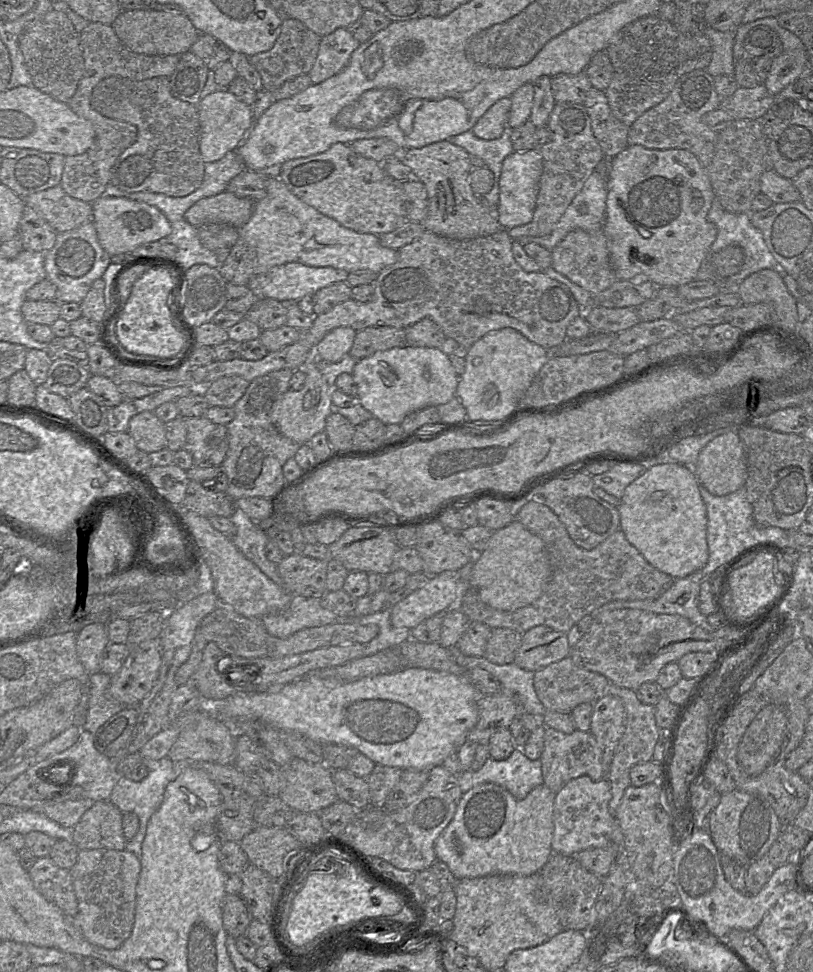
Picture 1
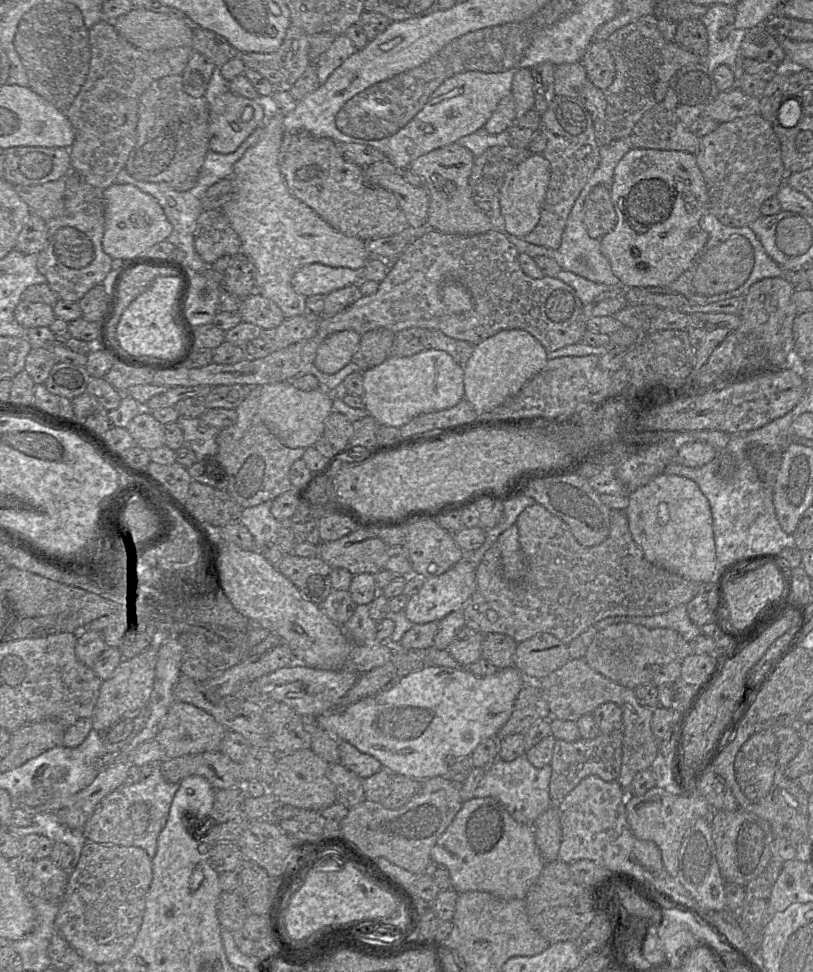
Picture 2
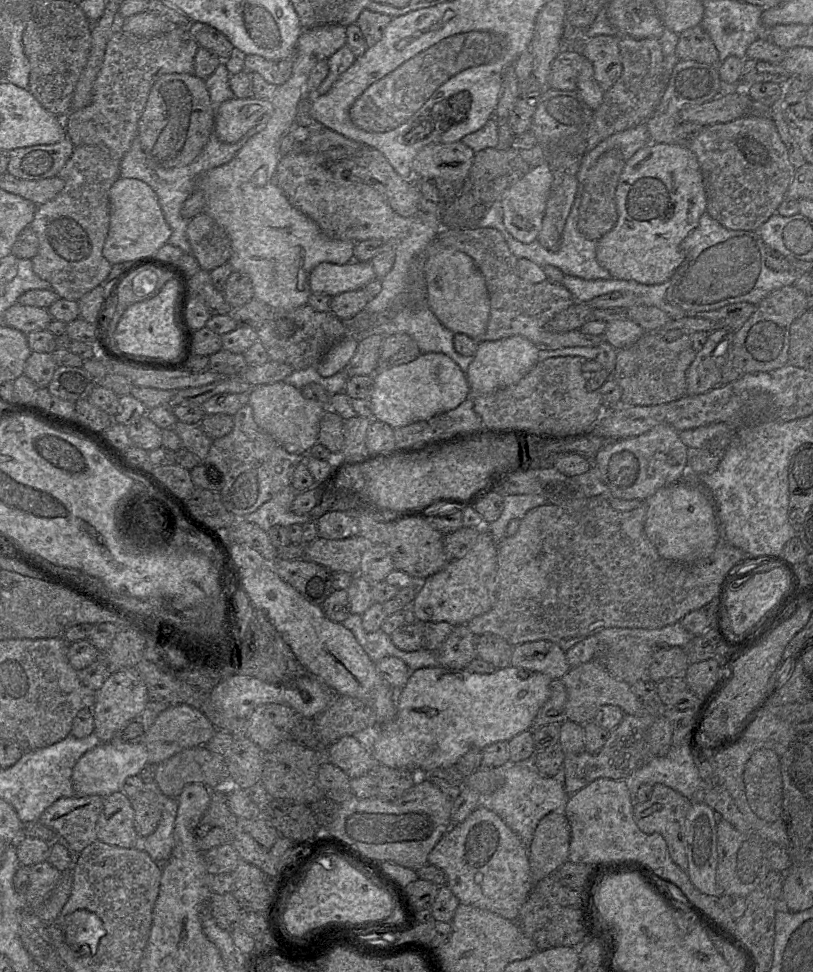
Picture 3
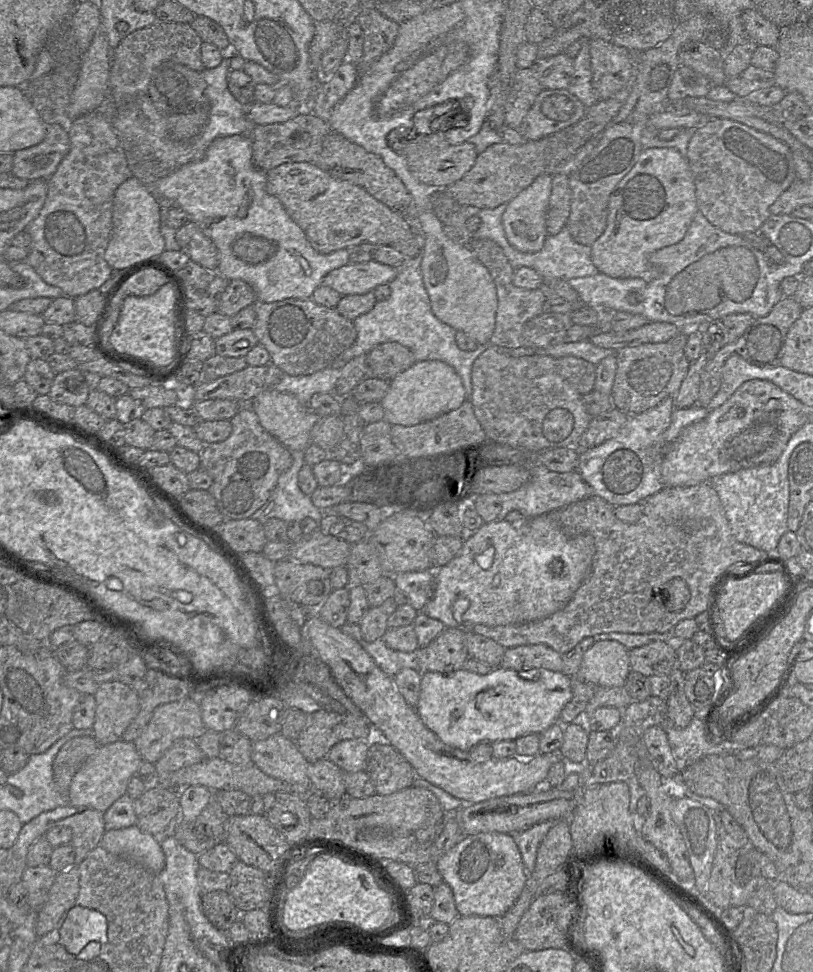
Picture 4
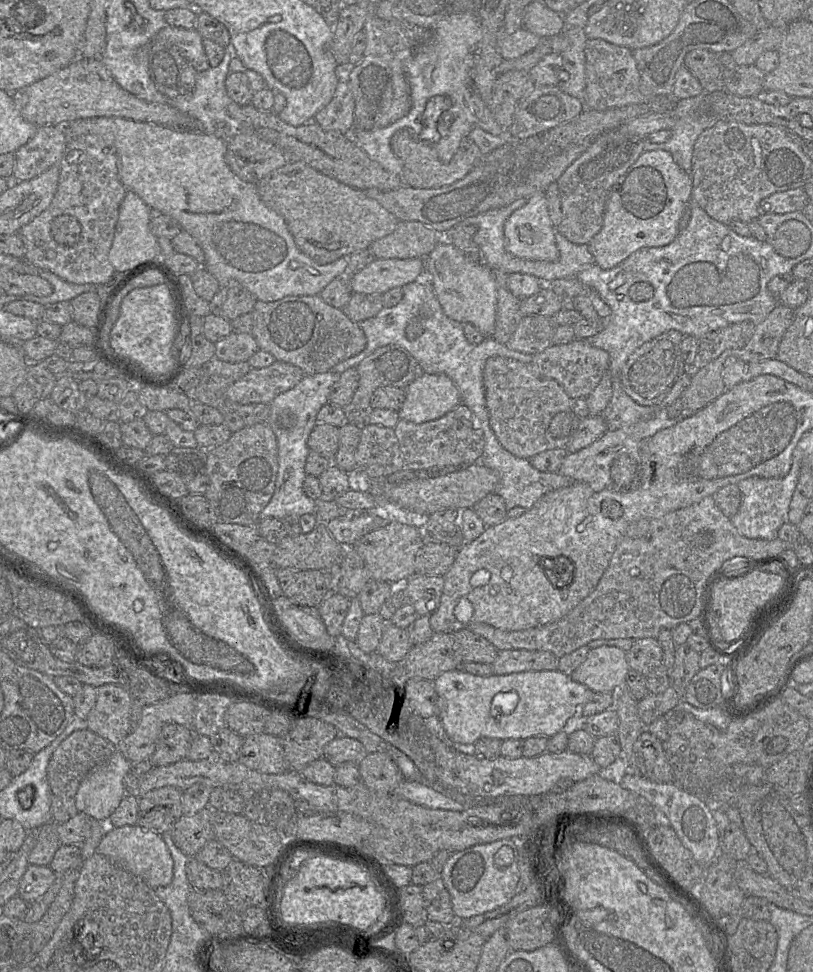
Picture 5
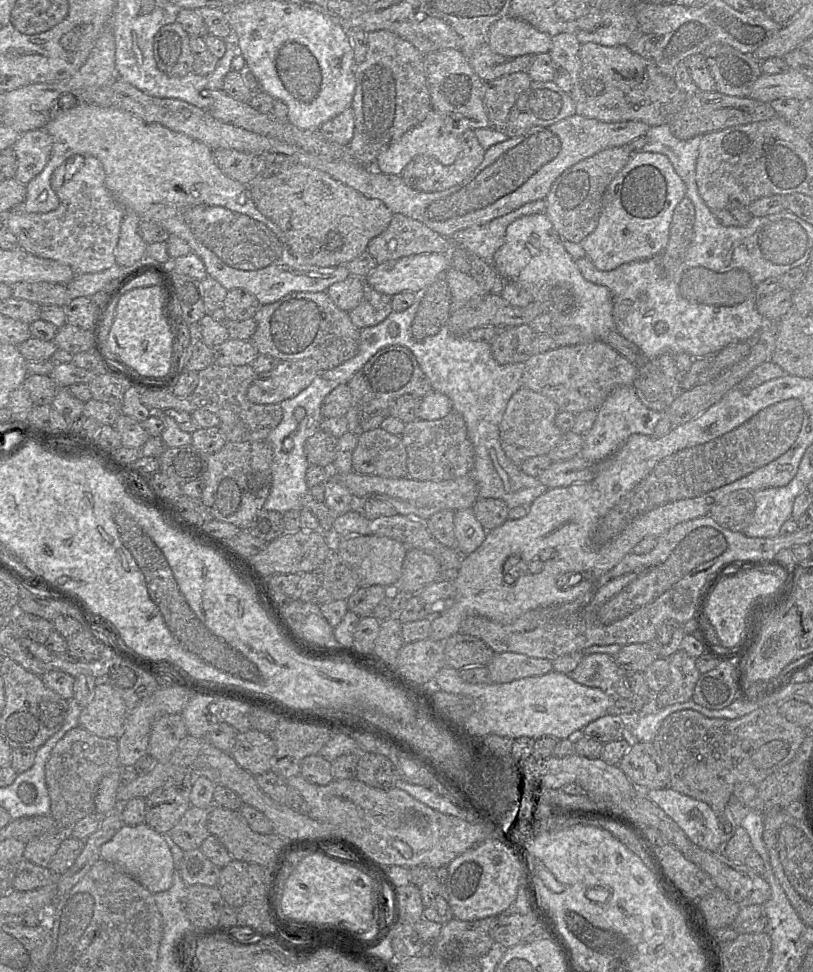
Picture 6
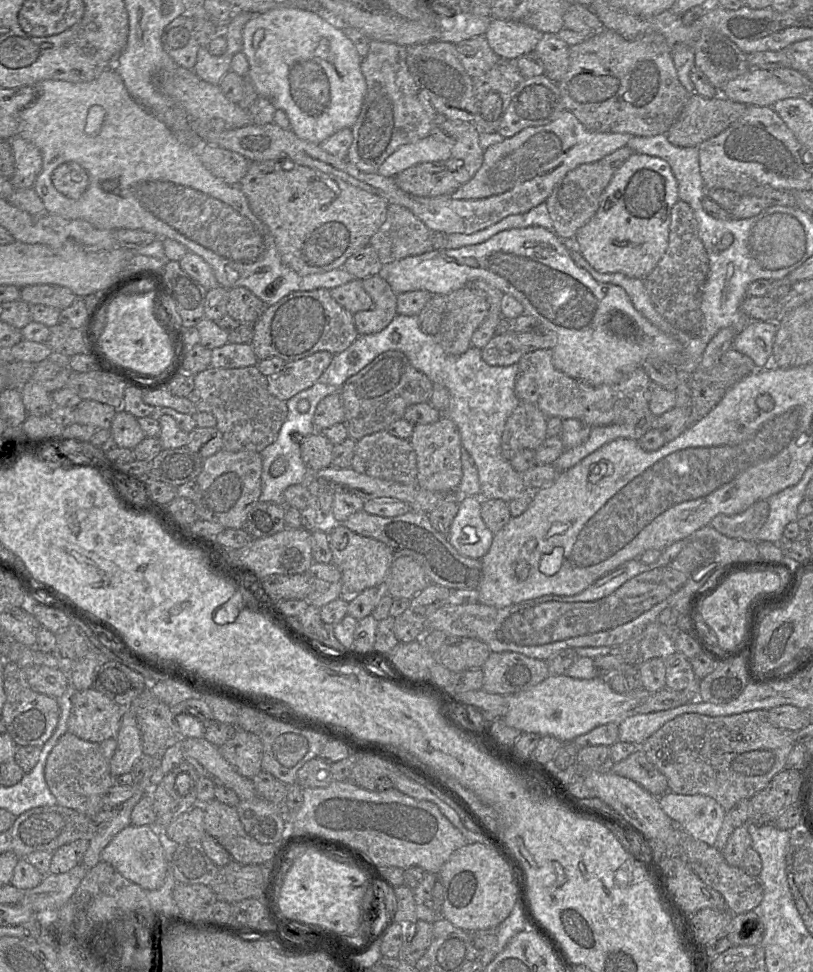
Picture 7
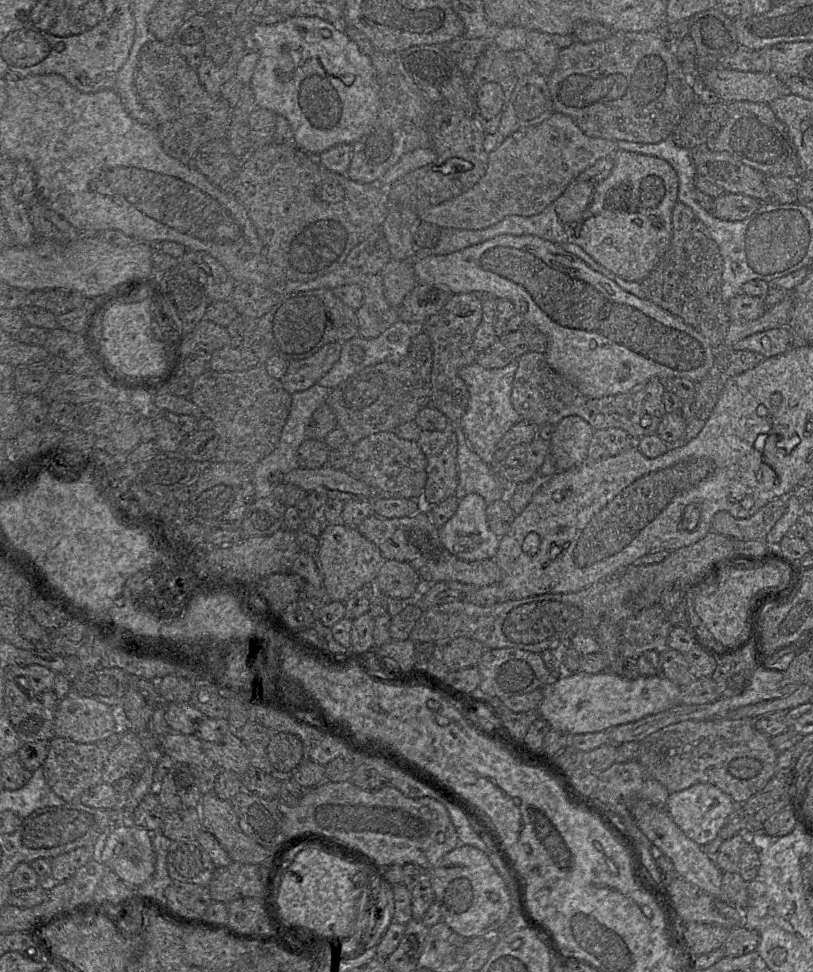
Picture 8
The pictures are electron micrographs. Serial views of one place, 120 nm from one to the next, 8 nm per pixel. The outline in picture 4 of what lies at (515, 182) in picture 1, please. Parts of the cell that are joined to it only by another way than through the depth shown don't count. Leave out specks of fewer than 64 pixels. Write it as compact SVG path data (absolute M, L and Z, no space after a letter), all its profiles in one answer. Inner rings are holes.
M541 174L530 186L507 204L502 216L505 234L509 243L520 252L535 253L544 246L548 237L547 214L552 193L552 180L552 174Z

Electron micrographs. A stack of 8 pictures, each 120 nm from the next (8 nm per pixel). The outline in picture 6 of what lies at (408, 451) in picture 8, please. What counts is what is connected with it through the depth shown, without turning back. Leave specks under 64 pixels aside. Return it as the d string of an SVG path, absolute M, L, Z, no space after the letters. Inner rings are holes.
M381 427L358 436L352 455L353 471L358 474L389 478L408 476L407 451L401 436Z

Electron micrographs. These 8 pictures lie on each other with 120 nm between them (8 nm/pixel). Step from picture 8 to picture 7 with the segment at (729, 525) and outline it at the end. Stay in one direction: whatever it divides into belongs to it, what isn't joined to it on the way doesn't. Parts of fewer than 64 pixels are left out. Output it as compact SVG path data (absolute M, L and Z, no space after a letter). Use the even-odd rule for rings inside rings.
M767 500L757 501L739 514L716 515L710 525L727 537L756 541L756 535L767 521L769 510Z

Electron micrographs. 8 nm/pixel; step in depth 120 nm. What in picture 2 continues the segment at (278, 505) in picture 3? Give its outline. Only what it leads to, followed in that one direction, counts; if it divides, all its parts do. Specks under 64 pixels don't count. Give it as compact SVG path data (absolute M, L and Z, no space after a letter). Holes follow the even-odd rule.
M272 501L245 508L241 511L239 521L252 534L256 550L260 550L268 542L273 542L275 534L285 526L271 514Z

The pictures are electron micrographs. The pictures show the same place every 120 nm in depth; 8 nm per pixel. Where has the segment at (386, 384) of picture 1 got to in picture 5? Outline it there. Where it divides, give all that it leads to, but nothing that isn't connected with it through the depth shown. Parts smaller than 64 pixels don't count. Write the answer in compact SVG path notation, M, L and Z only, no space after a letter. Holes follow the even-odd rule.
M423 373L405 388L400 419L414 423L436 420L461 404L457 386L445 374Z

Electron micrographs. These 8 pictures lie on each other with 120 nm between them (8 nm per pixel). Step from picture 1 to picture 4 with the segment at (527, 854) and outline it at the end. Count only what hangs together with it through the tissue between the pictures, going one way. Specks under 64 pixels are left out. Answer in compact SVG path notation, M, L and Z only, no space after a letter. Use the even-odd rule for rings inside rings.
M509 833L465 835L435 864L453 891L459 916L501 918L517 901L527 881L521 853Z

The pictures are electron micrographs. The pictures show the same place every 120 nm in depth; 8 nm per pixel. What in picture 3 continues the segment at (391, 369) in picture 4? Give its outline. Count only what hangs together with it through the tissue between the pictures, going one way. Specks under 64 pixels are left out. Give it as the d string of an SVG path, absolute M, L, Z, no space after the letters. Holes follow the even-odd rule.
M395 333L385 336L376 371L411 362L418 358L421 351L416 341L406 333Z

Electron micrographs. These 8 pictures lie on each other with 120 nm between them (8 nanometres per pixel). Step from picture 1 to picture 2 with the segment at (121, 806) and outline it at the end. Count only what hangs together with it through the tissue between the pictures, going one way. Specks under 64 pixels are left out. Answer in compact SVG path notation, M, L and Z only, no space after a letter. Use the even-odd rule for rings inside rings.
M155 764L152 774L146 780L120 788L131 804L144 803L149 808L149 826L141 837L135 838L132 846L143 849L151 861L156 855L159 835L166 825L173 798L179 787L180 783L165 781L160 764Z

